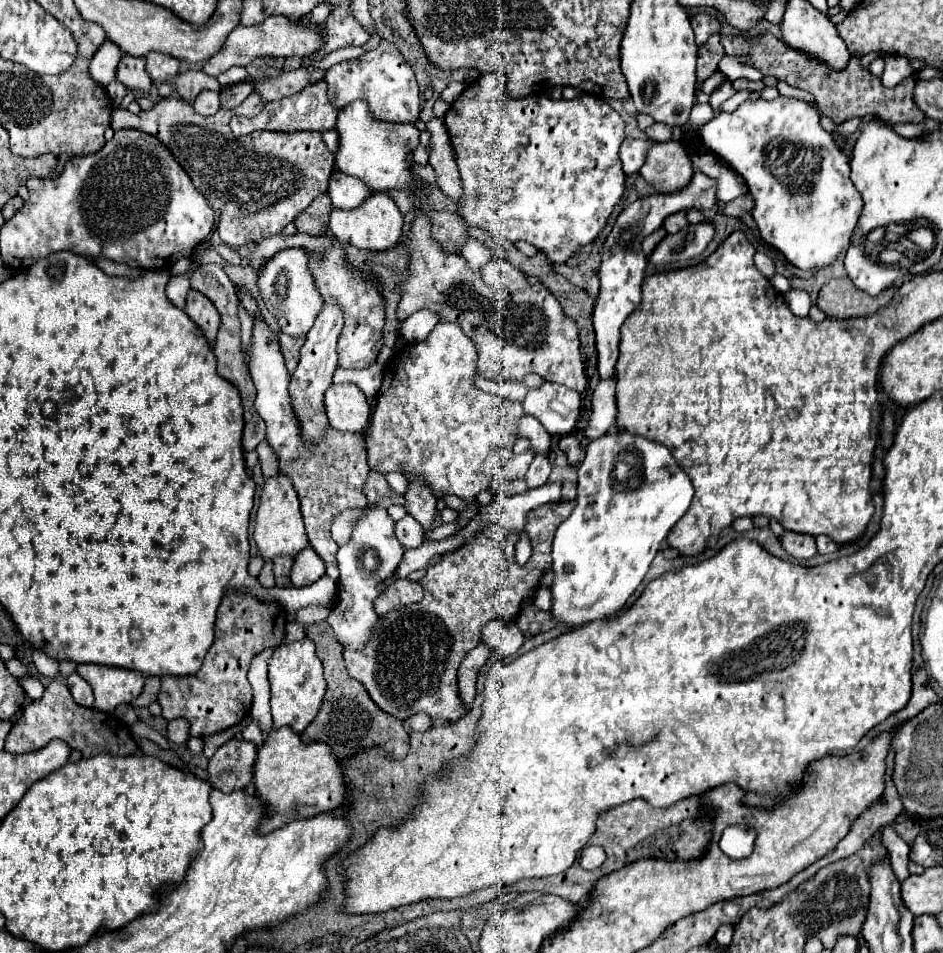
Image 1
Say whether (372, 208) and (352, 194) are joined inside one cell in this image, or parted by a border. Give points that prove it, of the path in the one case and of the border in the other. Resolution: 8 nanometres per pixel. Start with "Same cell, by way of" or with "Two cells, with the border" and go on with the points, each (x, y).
Two cells, with the border (334, 208), (342, 209), (345, 211), (356, 209), (359, 205), (361, 205), (363, 201), (366, 201), (369, 197), (372, 197), (374, 192)

